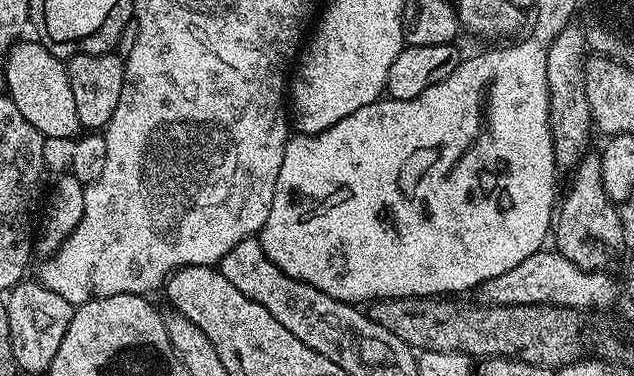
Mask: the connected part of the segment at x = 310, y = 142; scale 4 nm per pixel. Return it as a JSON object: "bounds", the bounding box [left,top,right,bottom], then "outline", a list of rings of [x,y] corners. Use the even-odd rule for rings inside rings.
{"bounds":[258,36,558,304],"outline":[[[540,36],[523,38],[521,37],[515,44],[497,45],[500,46],[497,50],[484,50],[481,54],[474,55],[473,58],[465,57],[458,64],[458,68],[454,68],[454,72],[450,72],[450,76],[446,76],[446,80],[426,88],[426,92],[422,92],[422,96],[414,96],[410,100],[385,97],[383,100],[366,104],[366,108],[358,108],[358,112],[350,112],[350,116],[346,116],[346,120],[338,120],[338,124],[334,124],[317,134],[293,133],[289,137],[288,143],[284,145],[282,168],[278,172],[278,180],[274,188],[274,200],[270,204],[270,216],[266,216],[266,224],[258,235],[268,259],[274,264],[278,264],[278,268],[282,268],[282,272],[286,272],[286,276],[290,276],[294,280],[302,280],[306,284],[318,288],[318,292],[326,292],[326,296],[334,296],[334,300],[342,300],[343,302],[351,302],[353,304],[371,304],[382,298],[460,296],[463,295],[460,294],[463,290],[475,291],[486,280],[490,280],[494,276],[502,276],[502,272],[510,272],[510,268],[522,264],[522,260],[526,260],[526,256],[534,256],[534,252],[545,249],[547,242],[544,241],[547,238],[549,241],[550,231],[554,226],[554,211],[558,206],[558,194],[556,198],[556,174],[558,175],[558,167],[556,165],[556,157],[554,156],[552,133],[550,132],[548,85],[546,84],[546,56],[548,55],[549,39]]]}

